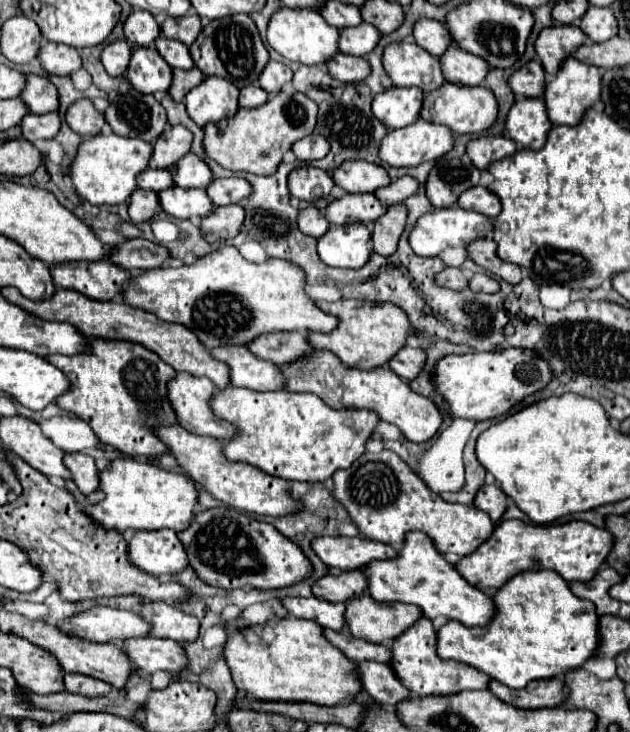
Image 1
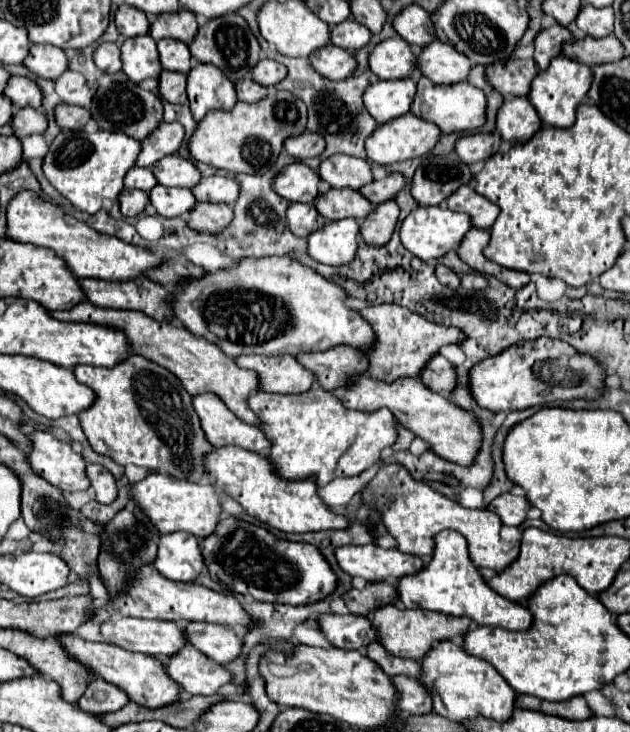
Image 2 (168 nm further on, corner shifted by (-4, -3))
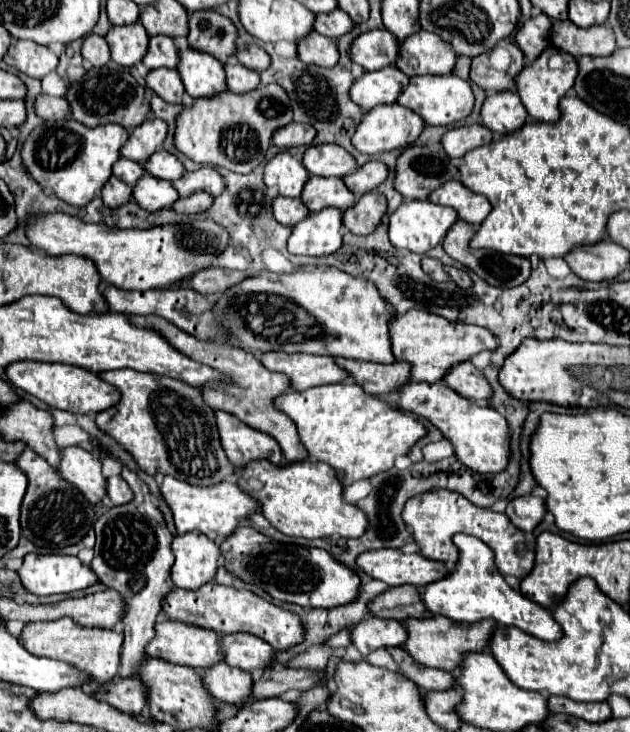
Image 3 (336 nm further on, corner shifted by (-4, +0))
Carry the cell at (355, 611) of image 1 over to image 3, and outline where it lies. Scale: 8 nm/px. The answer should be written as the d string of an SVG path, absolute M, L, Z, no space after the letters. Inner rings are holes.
M429 617L429 619L407 619L403 623L407 631L407 639L401 645L417 663L437 667L443 671L453 671L457 667L457 659L461 659L461 651L483 651L497 623L483 619L475 623L453 623L453 619L445 617Z

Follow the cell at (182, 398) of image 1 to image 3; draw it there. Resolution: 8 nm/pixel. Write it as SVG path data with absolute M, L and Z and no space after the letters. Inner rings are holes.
M227 411L215 413L221 447L227 459L233 463L233 467L243 467L245 463L249 463L249 459L261 457L269 459L271 463L281 463L281 447L271 435L251 429L249 425L239 421L233 413Z

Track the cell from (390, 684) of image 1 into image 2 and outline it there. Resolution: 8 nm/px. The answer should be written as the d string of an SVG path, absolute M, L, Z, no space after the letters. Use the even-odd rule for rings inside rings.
M395 676L393 682L399 690L397 710L401 710L403 714L409 714L409 716L421 716L421 714L433 712L433 702L429 698L429 690L425 690L425 686L421 686L421 682L417 682L415 678L407 678L407 676Z

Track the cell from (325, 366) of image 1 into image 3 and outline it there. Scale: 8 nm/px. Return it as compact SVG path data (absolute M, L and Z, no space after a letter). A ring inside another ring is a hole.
M407 383L397 391L395 407L431 421L455 447L455 457L477 473L499 473L509 459L509 427L503 415L491 407L479 407L441 383Z

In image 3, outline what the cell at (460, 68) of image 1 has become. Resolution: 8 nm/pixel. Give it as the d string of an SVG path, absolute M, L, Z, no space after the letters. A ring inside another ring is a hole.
M419 31L399 45L397 67L409 77L413 75L451 75L457 63L457 53L449 43L429 35L429 31ZM409 59L417 59L417 67Z

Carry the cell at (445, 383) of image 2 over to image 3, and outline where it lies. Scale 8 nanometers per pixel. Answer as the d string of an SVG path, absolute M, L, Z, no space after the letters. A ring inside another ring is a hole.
M469 361L455 363L449 369L449 373L443 377L443 381L463 397L473 397L473 399L489 399L491 397L489 383L481 375L481 371L475 369Z

